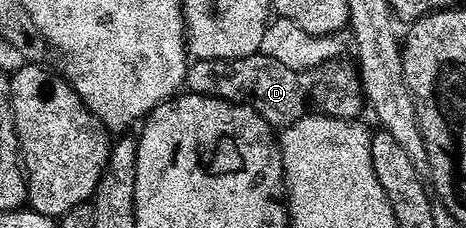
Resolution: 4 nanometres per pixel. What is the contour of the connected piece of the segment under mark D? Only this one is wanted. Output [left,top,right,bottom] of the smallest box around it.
[186,52,366,127]

